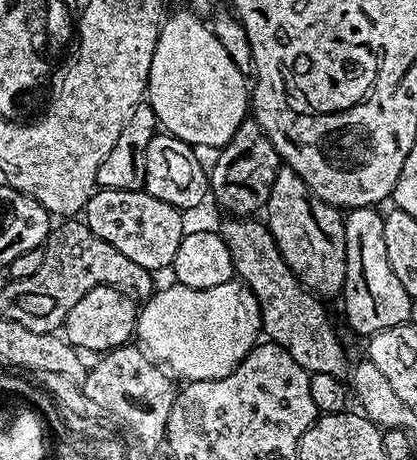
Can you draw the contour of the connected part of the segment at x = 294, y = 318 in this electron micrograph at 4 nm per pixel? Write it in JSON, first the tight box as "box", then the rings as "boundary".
{"box":[220,221,352,380],"boundary":[[[230,221],[226,228],[221,228],[220,234],[226,240],[228,251],[232,253],[234,270],[237,278],[246,284],[250,291],[253,291],[258,308],[262,314],[262,331],[265,338],[277,347],[283,347],[300,365],[311,375],[316,373],[328,373],[332,377],[345,380],[352,370],[351,360],[346,360],[346,347],[342,344],[342,339],[338,336],[338,331],[334,328],[332,320],[326,316],[326,311],[322,308],[323,300],[315,295],[313,291],[306,290],[302,282],[288,269],[288,265],[282,259],[280,249],[276,241],[270,236],[270,228],[262,221]]]}

